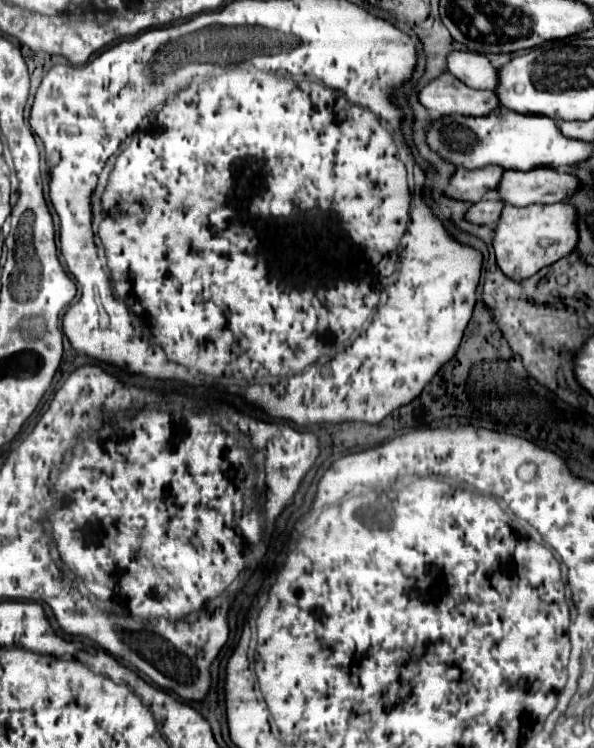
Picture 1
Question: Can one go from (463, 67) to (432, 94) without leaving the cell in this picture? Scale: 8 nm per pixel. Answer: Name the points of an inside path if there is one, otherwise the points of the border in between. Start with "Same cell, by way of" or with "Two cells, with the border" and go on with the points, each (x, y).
Two cells, with the border (447, 71), (450, 71), (456, 78), (458, 78), (458, 80), (461, 80), (464, 84), (466, 84), (466, 86), (470, 86), (470, 88), (495, 91)

